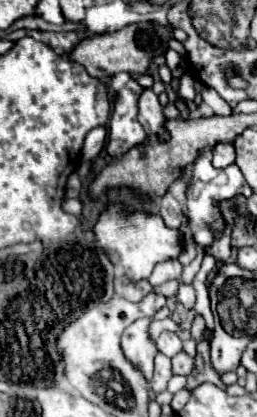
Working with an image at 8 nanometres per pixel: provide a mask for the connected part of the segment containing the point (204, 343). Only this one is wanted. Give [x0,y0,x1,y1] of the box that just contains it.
[186,328,226,390]

